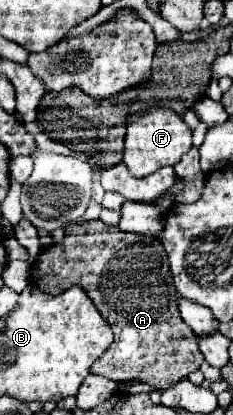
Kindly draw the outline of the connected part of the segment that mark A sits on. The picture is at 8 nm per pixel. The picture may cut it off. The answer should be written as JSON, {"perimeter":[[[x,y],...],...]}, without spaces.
{"perimeter":[[[100,219],[80,221],[66,227],[66,237],[62,243],[54,243],[52,247],[42,251],[40,259],[32,265],[30,277],[32,283],[48,295],[60,295],[72,285],[80,285],[88,293],[96,309],[104,313],[104,319],[114,331],[114,341],[104,351],[104,355],[96,359],[90,367],[90,373],[94,375],[102,375],[118,383],[128,379],[140,379],[150,387],[162,391],[186,379],[188,373],[196,371],[204,363],[204,355],[198,349],[198,337],[180,317],[168,255],[156,237],[124,233],[114,225],[104,225],[104,221]]]}

